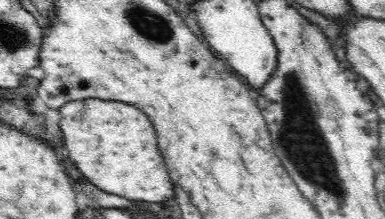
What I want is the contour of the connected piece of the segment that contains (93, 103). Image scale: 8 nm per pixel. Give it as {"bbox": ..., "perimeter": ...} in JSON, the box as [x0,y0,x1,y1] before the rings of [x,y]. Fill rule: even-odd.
{"bbox":[58,98,173,203],"perimeter":[[[100,98],[68,100],[59,107],[58,111],[61,114],[59,126],[65,138],[64,149],[67,150],[71,161],[79,167],[85,181],[107,193],[137,200],[137,202],[157,203],[173,198],[173,184],[169,180],[167,168],[163,166],[163,158],[157,148],[155,130],[147,114],[143,114],[139,108],[131,104]]]}

